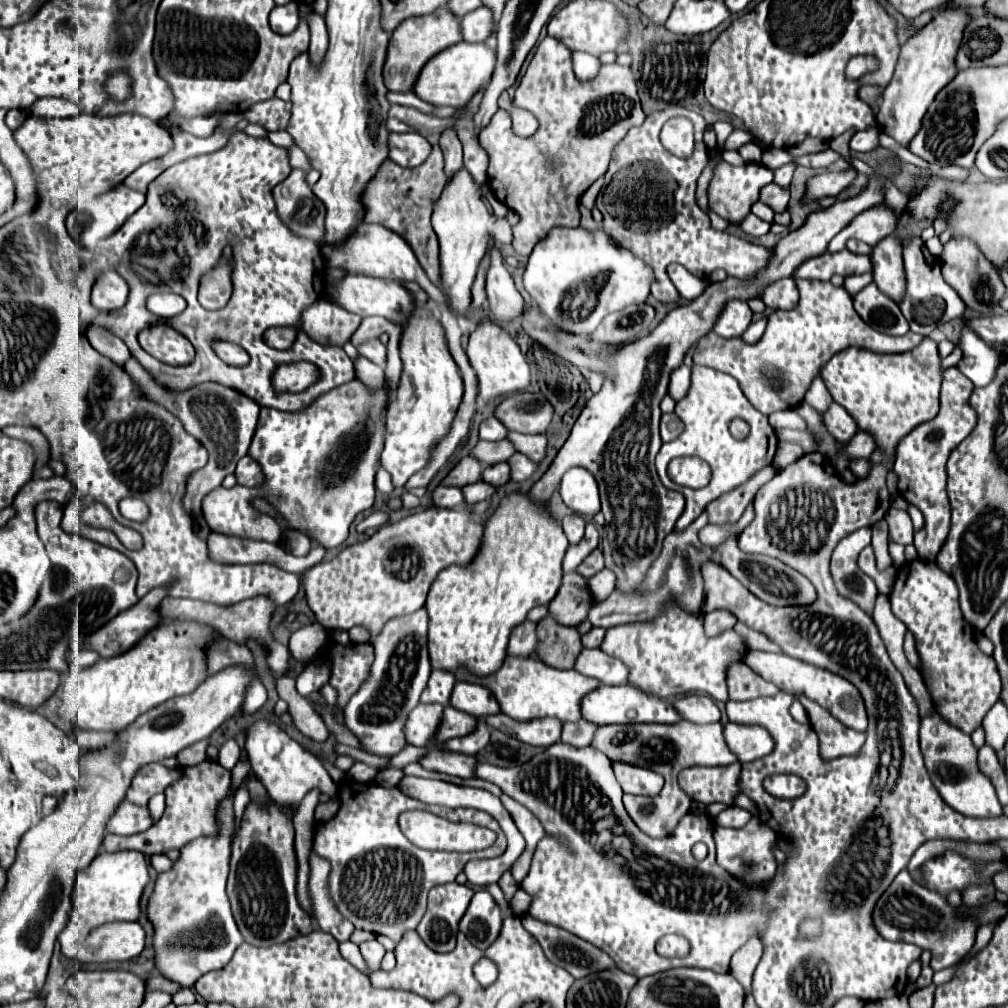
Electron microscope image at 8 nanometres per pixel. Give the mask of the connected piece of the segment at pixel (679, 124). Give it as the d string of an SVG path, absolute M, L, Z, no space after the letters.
M685 117L669 119L661 129L663 147L680 158L688 158L694 150L694 128Z

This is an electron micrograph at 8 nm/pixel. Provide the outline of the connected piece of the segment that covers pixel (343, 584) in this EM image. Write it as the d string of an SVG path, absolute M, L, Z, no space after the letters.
M431 507L419 513L411 513L403 517L399 523L381 527L367 541L345 547L335 559L307 569L303 573L307 603L311 611L315 613L317 621L325 629L331 629L331 631L347 629L349 631L355 625L363 625L363 627L369 627L371 635L377 635L389 617L413 613L415 609L425 605L429 587L441 569L453 563L457 565L471 563L481 545L481 535L483 535L483 523L471 521L469 507L459 507L459 509Z

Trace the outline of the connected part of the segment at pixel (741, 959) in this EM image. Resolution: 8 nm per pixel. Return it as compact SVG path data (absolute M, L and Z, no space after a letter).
M749 939L749 943L745 943L731 959L731 975L743 985L743 989L749 993L751 991L751 981L753 981L753 973L755 967L761 959L763 953L763 945L759 939Z

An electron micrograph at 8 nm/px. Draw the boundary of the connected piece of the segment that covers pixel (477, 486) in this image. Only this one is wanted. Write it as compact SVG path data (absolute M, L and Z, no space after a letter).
M477 481L473 485L465 485L461 491L463 491L463 497L465 497L465 503L467 505L475 505L479 501L489 499L495 493L495 487L485 483L485 481Z

